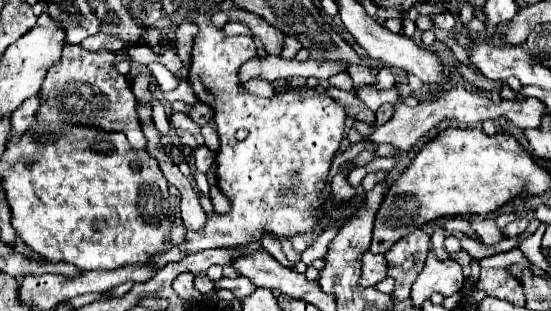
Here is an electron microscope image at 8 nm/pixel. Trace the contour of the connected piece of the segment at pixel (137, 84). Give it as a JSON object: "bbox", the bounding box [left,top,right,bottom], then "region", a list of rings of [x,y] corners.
{"bbox":[131,74,155,104],"region":[[[139,74],[139,76],[135,76],[131,88],[133,88],[133,94],[135,94],[135,98],[137,98],[139,102],[151,104],[153,94],[151,94],[151,90],[149,90],[149,84],[151,84],[153,80],[155,80],[155,78],[153,78],[151,74]]]}

